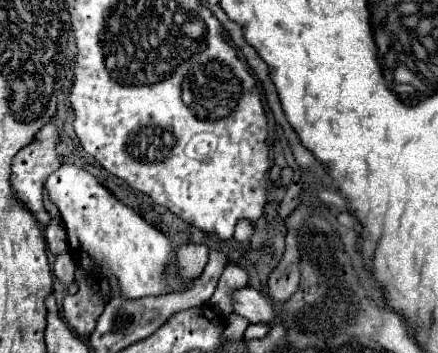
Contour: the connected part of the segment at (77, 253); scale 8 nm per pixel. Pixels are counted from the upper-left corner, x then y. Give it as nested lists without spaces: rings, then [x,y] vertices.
[[[63,163],[55,173],[49,175],[45,187],[49,189],[51,201],[59,207],[67,239],[69,239],[69,253],[75,263],[87,271],[107,269],[119,279],[121,293],[127,299],[139,299],[147,295],[163,295],[165,293],[165,267],[173,261],[173,247],[171,241],[151,223],[147,223],[141,215],[137,215],[131,207],[123,205],[111,191],[107,191],[89,171]]]

